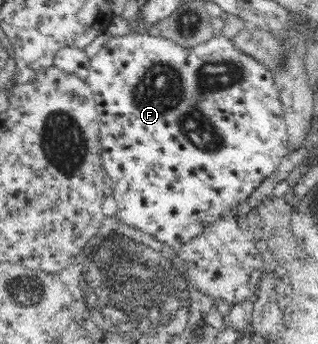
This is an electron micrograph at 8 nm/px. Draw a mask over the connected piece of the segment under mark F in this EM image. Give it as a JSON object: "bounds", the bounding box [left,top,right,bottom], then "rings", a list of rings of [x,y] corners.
{"bounds":[85,32,293,249],"rings":[[[224,32],[191,48],[183,47],[164,37],[155,38],[148,33],[112,36],[109,42],[90,58],[89,76],[85,82],[93,89],[94,101],[97,102],[99,140],[103,146],[102,168],[110,178],[111,193],[119,220],[124,226],[135,227],[174,249],[199,237],[211,223],[229,218],[231,210],[245,202],[253,191],[259,188],[261,182],[277,170],[281,160],[293,147],[293,143],[289,141],[288,124],[279,100],[279,91],[274,84],[274,75],[267,67],[256,62],[253,55],[240,52]]]}

